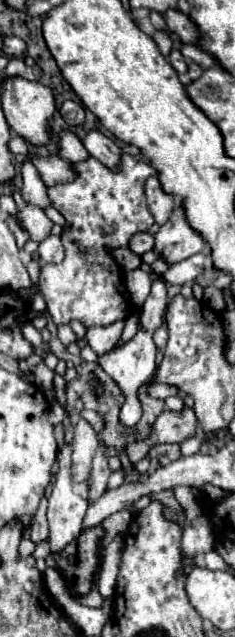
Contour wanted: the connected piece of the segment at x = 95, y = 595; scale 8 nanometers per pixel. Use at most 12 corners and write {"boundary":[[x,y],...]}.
{"boundary":[[94,585],[84,597],[76,597],[86,607],[102,607],[104,599]]}

